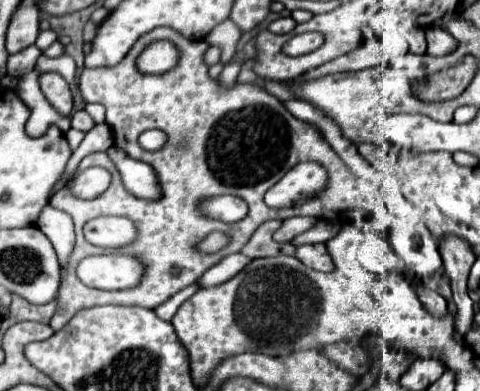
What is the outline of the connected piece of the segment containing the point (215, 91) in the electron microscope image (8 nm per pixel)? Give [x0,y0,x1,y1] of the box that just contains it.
[49,26,373,332]

